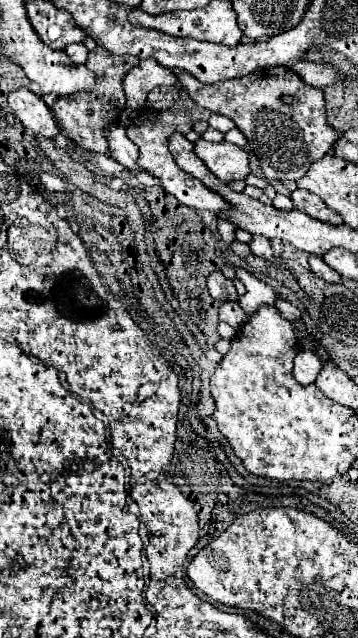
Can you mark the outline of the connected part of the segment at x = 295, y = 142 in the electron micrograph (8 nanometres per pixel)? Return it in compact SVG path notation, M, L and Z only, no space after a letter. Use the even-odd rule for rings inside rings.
M261 68L249 76L227 80L227 82L217 82L217 84L201 84L189 72L181 72L181 70L173 70L173 72L177 74L179 86L183 86L189 92L193 102L213 112L209 118L209 124L195 122L193 130L197 134L203 134L209 126L217 128L221 132L227 132L225 134L227 142L241 146L241 148L249 140L251 150L261 156L259 164L261 164L265 178L269 180L271 178L293 180L293 182L299 180L309 170L309 164L313 164L315 160L321 160L321 156L325 156L333 148L335 140L339 138L339 134L331 126L325 124L323 90L305 84L289 68ZM283 94L291 94L295 102L291 106L285 106L281 102Z

